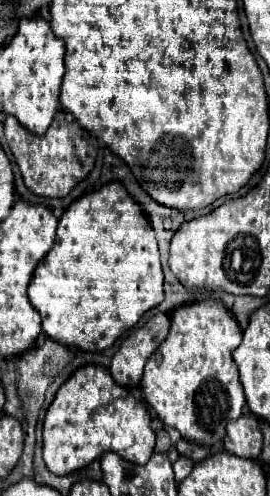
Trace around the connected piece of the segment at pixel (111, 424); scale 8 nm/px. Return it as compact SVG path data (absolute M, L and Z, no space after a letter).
M83 365L79 367L57 391L53 403L47 409L43 421L43 461L47 469L55 475L67 475L71 471L87 467L91 461L99 459L105 451L113 451L127 461L145 465L155 449L155 433L151 429L151 415L147 405L135 399L129 389L117 385L111 373L101 365Z

